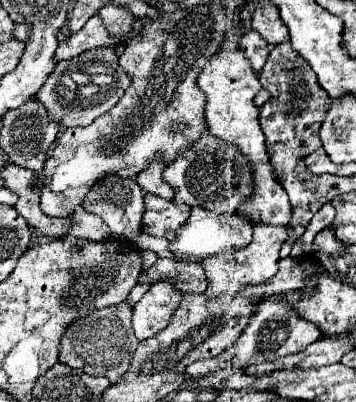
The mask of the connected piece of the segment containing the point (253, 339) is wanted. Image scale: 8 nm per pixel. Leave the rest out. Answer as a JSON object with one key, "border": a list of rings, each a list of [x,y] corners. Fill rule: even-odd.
{"border":[[[281,298],[275,300],[263,300],[263,304],[259,304],[259,312],[253,316],[253,320],[249,322],[249,326],[243,330],[243,334],[239,336],[239,340],[223,350],[219,356],[215,356],[213,360],[199,360],[187,366],[187,374],[189,376],[209,376],[211,372],[223,370],[227,366],[237,366],[237,368],[247,368],[251,364],[263,364],[263,362],[271,362],[289,354],[299,354],[303,352],[311,342],[319,340],[321,332],[315,324],[305,322],[303,318],[299,318],[295,314],[293,308],[287,308],[287,304]]]}

